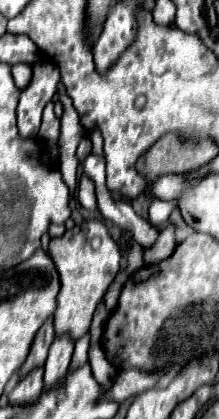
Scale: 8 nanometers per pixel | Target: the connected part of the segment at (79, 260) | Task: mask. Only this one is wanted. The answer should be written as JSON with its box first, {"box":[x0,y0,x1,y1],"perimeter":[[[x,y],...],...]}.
{"box":[49,220,121,340],"perimeter":[[[87,220],[85,224],[67,230],[61,238],[51,238],[49,256],[55,262],[61,280],[55,310],[55,332],[57,336],[67,332],[73,340],[79,340],[89,330],[99,300],[105,296],[115,274],[119,272],[121,250],[109,236],[103,220]]]}

